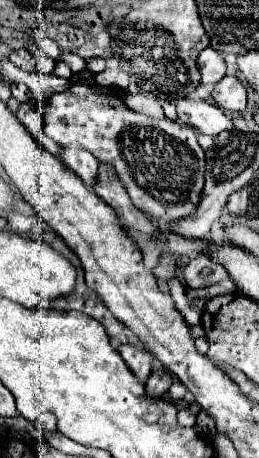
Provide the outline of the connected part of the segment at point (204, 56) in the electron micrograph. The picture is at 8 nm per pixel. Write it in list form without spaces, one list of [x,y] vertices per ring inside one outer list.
[[[207,47],[199,53],[197,67],[199,67],[199,73],[201,73],[201,83],[203,85],[217,83],[225,75],[225,59],[219,51],[215,51],[211,47]]]

